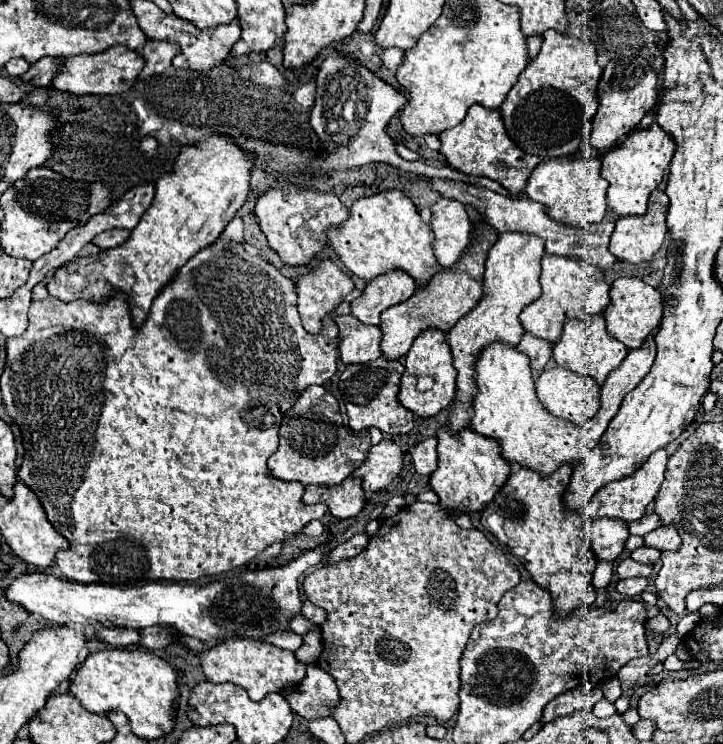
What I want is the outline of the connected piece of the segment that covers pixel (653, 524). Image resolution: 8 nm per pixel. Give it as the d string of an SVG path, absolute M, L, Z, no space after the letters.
M651 512L651 514L645 514L641 520L635 520L633 524L629 524L629 532L637 536L645 536L659 526L661 526L661 518L655 512Z

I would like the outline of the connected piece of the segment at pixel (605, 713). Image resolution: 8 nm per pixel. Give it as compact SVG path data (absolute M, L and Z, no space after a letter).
M603 698L603 700L595 706L595 716L597 716L597 718L609 718L609 716L615 714L615 712L617 712L615 704L611 704L607 698Z

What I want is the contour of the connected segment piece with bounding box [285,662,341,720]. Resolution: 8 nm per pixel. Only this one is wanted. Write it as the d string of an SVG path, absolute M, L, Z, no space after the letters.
M315 662L307 666L307 678L301 682L301 688L285 694L293 712L305 720L331 716L331 708L341 702L337 684L333 676L321 670Z

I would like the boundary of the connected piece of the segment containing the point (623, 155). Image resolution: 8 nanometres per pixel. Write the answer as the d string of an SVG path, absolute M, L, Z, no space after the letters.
M653 124L647 130L639 130L627 136L627 140L605 154L601 158L601 176L609 182L607 188L607 206L613 214L619 218L625 216L639 216L647 210L647 200L655 188L663 182L665 170L671 164L671 158L675 154L675 142L669 134L665 134L657 124Z

